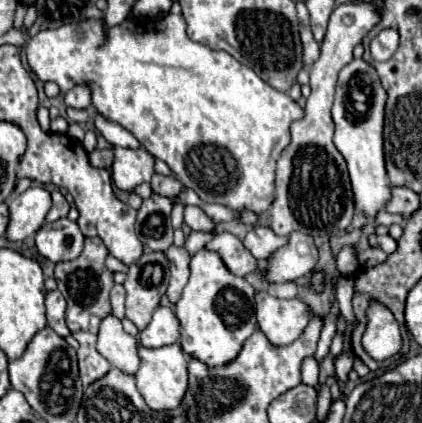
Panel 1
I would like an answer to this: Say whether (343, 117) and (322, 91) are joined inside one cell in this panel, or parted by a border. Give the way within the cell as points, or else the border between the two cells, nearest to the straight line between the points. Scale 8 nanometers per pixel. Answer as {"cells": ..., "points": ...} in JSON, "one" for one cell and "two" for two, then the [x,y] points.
{"cells":"two","points":[[353,58],[339,72],[335,99],[331,110],[333,124],[335,124],[333,142],[338,151],[344,156],[345,164],[347,164],[353,196]]}

